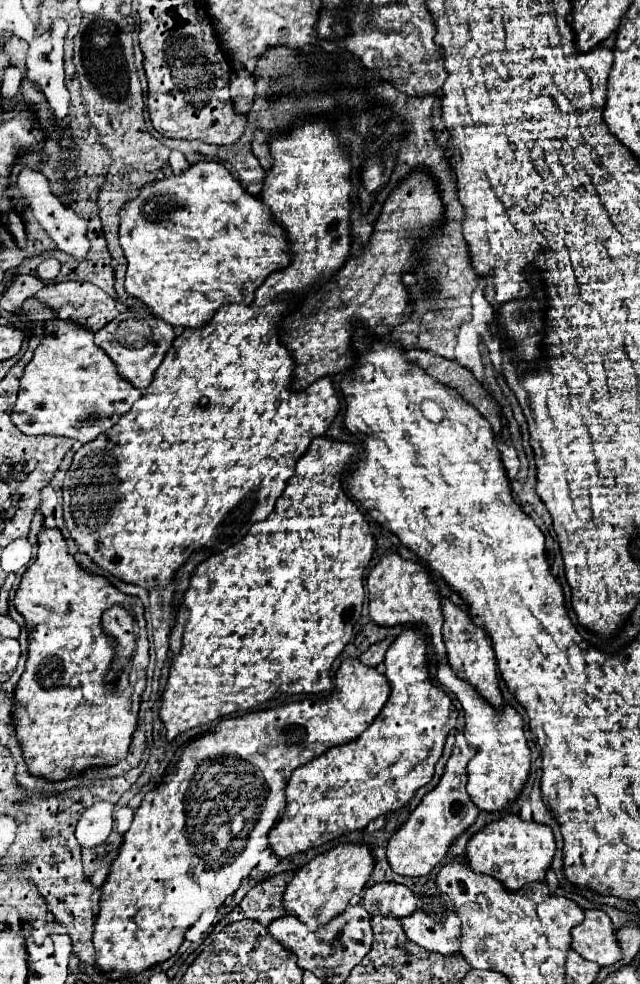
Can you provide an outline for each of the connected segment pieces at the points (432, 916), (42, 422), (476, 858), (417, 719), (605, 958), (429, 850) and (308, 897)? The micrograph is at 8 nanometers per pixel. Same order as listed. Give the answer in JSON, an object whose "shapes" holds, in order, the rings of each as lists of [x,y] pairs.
{"shapes":[[[[431,894],[429,906],[419,900],[419,910],[399,920],[407,938],[421,948],[439,954],[459,952],[459,918],[455,916],[451,900],[445,894]]],[[[63,320],[45,324],[45,340],[25,366],[13,422],[25,434],[69,436],[81,444],[107,432],[141,398],[129,380],[119,378],[115,362],[93,342],[93,332]]],[[[503,814],[499,820],[485,824],[467,842],[467,860],[475,872],[499,878],[509,890],[519,890],[533,880],[545,880],[545,872],[555,854],[551,826],[535,820],[523,820],[517,814]]],[[[403,630],[393,640],[393,644],[385,654],[383,664],[385,664],[385,678],[391,686],[391,696],[383,706],[383,710],[379,712],[379,716],[373,720],[373,724],[359,738],[351,740],[349,744],[341,744],[327,750],[325,754],[317,756],[315,760],[297,768],[291,774],[285,786],[287,810],[269,834],[269,848],[279,858],[287,858],[295,852],[317,848],[329,840],[339,838],[345,832],[365,828],[379,814],[405,806],[415,794],[415,790],[425,786],[431,780],[435,772],[435,764],[441,758],[445,738],[455,728],[457,708],[453,706],[445,690],[433,686],[427,670],[425,648],[427,644],[421,632]]],[[[585,910],[585,920],[571,930],[571,936],[571,948],[599,966],[615,964],[621,958],[611,920],[603,910]]],[[[457,734],[453,754],[445,766],[445,772],[439,784],[423,796],[419,806],[411,812],[409,820],[393,834],[387,844],[387,860],[391,870],[401,876],[427,876],[447,854],[451,842],[465,832],[477,818],[479,810],[471,802],[465,784],[467,784],[467,762],[475,756],[475,748],[471,748],[461,734]]],[[[367,842],[337,844],[335,848],[315,856],[311,862],[307,862],[301,870],[295,872],[293,880],[287,884],[287,890],[283,894],[285,910],[303,920],[311,930],[317,930],[319,926],[329,922],[333,914],[341,914],[347,902],[365,888],[373,868],[375,858],[371,844]]]]}

